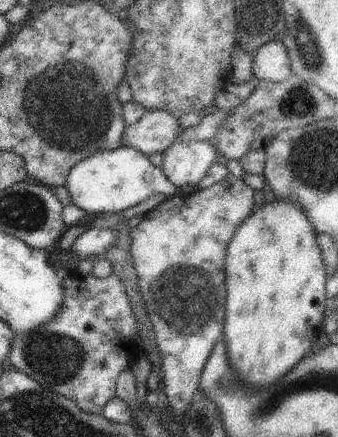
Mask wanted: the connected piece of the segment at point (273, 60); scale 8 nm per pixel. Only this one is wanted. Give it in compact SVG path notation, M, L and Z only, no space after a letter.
M282 38L263 43L253 55L252 71L259 80L283 82L291 77L290 57Z

